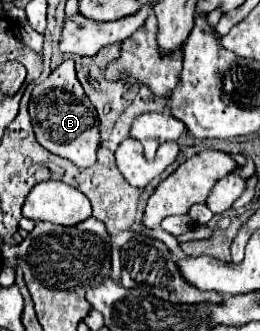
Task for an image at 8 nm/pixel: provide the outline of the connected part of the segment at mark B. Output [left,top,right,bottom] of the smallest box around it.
[29,60,99,168]

